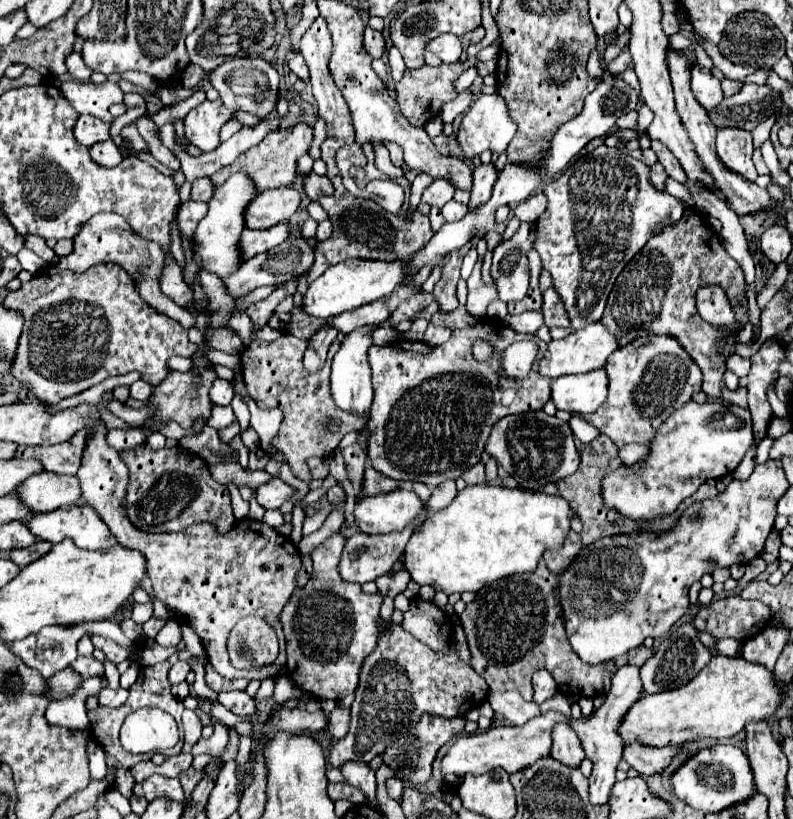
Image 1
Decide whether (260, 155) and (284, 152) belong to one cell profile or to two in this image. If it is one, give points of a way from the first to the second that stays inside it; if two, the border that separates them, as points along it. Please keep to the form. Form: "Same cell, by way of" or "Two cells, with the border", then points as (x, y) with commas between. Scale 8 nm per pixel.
Same cell, by way of (272, 155)

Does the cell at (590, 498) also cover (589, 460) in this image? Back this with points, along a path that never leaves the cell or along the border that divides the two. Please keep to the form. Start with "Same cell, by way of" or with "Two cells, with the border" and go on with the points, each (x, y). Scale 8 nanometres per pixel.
Same cell, by way of (585, 494)

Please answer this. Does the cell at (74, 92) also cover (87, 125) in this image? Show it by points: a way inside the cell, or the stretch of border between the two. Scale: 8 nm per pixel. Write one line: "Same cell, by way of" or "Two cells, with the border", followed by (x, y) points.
Two cells, with the border (80, 114), (93, 115), (94, 117), (98, 117), (98, 119), (102, 119), (102, 121), (105, 121), (106, 123), (109, 123), (109, 125), (111, 125)

